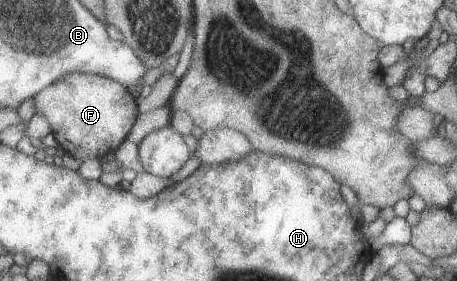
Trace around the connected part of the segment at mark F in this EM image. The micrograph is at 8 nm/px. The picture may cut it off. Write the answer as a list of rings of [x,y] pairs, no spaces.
[[[82,72],[68,74],[62,80],[55,82],[54,85],[45,88],[35,96],[34,104],[37,114],[44,115],[49,121],[59,144],[66,152],[74,154],[82,162],[86,162],[90,158],[102,160],[106,155],[113,156],[129,139],[142,113],[138,98],[130,92],[126,84],[108,76]]]

